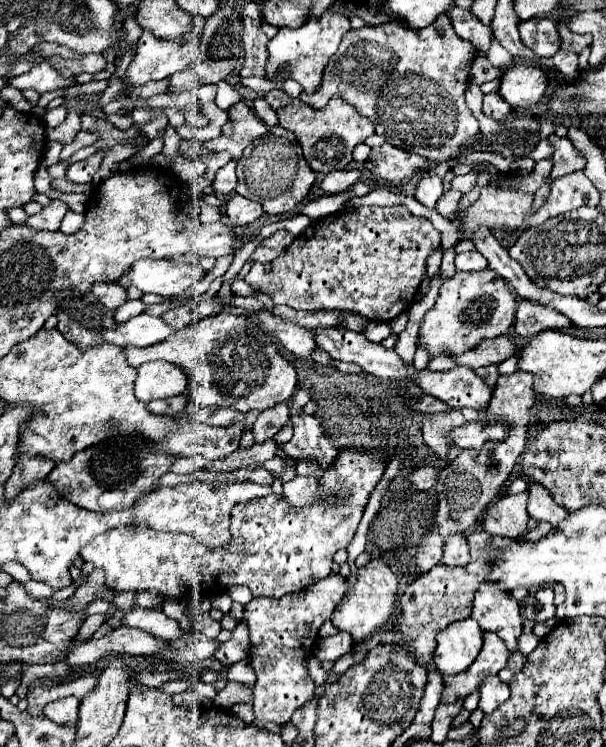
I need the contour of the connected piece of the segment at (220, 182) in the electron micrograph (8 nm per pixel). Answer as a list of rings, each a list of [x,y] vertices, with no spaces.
[[[231,160],[227,166],[223,166],[217,176],[215,176],[215,182],[213,182],[213,190],[215,192],[223,192],[223,194],[231,194],[237,186],[237,174],[235,174],[235,166],[237,166],[237,160]]]

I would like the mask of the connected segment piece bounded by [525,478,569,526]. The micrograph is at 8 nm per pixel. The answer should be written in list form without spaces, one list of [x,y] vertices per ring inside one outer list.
[[[529,478],[527,480],[527,492],[529,492],[529,502],[527,502],[527,512],[535,520],[545,520],[551,526],[557,526],[565,516],[569,514],[565,508],[561,508],[549,494],[549,490]]]

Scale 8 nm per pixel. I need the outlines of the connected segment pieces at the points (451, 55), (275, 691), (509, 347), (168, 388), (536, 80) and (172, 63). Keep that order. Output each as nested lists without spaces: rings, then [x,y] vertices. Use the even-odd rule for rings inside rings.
[[[445,14],[439,16],[431,26],[421,28],[421,30],[409,28],[409,26],[405,26],[403,22],[389,22],[389,24],[381,24],[381,26],[363,26],[363,28],[351,30],[351,32],[347,32],[347,34],[343,36],[337,54],[333,56],[333,60],[331,60],[331,62],[327,64],[327,68],[325,68],[325,76],[323,76],[321,88],[319,88],[315,94],[311,94],[311,96],[301,94],[301,100],[307,102],[307,104],[313,106],[313,108],[323,108],[323,106],[329,102],[331,96],[341,94],[343,100],[347,100],[349,104],[353,104],[361,114],[365,114],[365,116],[375,124],[375,134],[385,136],[385,140],[387,140],[389,144],[393,144],[393,146],[397,146],[397,148],[401,148],[401,150],[415,152],[415,154],[427,158],[429,162],[447,162],[447,160],[455,158],[459,152],[463,152],[463,150],[467,148],[467,144],[471,144],[471,140],[479,134],[479,122],[475,120],[475,116],[471,114],[471,110],[469,110],[467,104],[465,104],[465,90],[467,90],[467,86],[469,86],[469,70],[471,70],[471,64],[473,64],[473,44],[471,44],[469,40],[463,40],[461,36],[455,34],[455,30],[453,30],[453,26],[451,26],[451,22],[449,22],[449,18],[447,18]]]
[[[331,574],[319,580],[313,588],[281,598],[253,598],[245,606],[245,616],[251,632],[251,664],[257,674],[257,684],[253,688],[255,718],[269,720],[275,724],[285,724],[291,714],[315,696],[313,680],[309,678],[307,660],[313,654],[319,628],[331,618],[335,606],[347,592],[347,582],[339,574]],[[287,628],[287,634],[281,634]]]
[[[501,334],[493,340],[485,340],[483,344],[473,348],[473,352],[465,352],[461,356],[437,356],[437,360],[431,358],[427,368],[445,372],[445,370],[451,370],[451,368],[457,368],[457,366],[467,366],[467,368],[475,370],[479,366],[501,364],[503,360],[511,358],[515,352],[517,352],[515,338]]]
[[[147,362],[137,368],[135,396],[143,402],[157,398],[171,398],[183,394],[187,388],[187,378],[181,368],[169,362]]]
[[[519,62],[503,74],[499,92],[503,100],[507,100],[513,108],[531,106],[543,98],[547,84],[549,84],[549,76],[545,70],[529,62]]]
[[[195,26],[189,30],[189,34],[175,40],[161,40],[153,36],[151,30],[143,30],[143,36],[139,38],[135,48],[135,58],[125,76],[127,86],[141,86],[141,84],[147,84],[149,80],[163,80],[173,76],[175,72],[185,70],[199,56],[199,38],[201,38],[201,30],[197,30]]]

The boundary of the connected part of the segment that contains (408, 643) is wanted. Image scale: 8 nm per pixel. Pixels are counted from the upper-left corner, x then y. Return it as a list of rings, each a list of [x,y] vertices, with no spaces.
[[[437,564],[431,572],[419,576],[415,582],[407,586],[405,594],[399,600],[399,618],[393,620],[393,630],[403,634],[399,644],[409,648],[417,664],[429,668],[437,644],[435,636],[447,624],[471,616],[473,594],[477,592],[477,588],[479,588],[479,578],[475,574],[469,574],[465,566],[443,566],[443,564]]]

